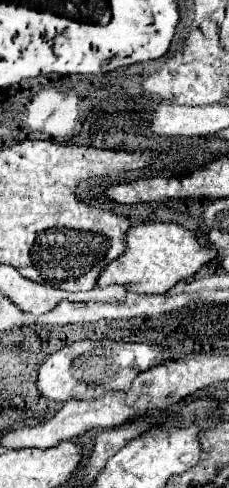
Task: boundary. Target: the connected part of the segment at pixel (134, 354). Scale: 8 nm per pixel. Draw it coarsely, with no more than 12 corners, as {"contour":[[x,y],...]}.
{"contour":[[79,340],[41,366],[37,388],[59,402],[129,390],[163,348]]}

